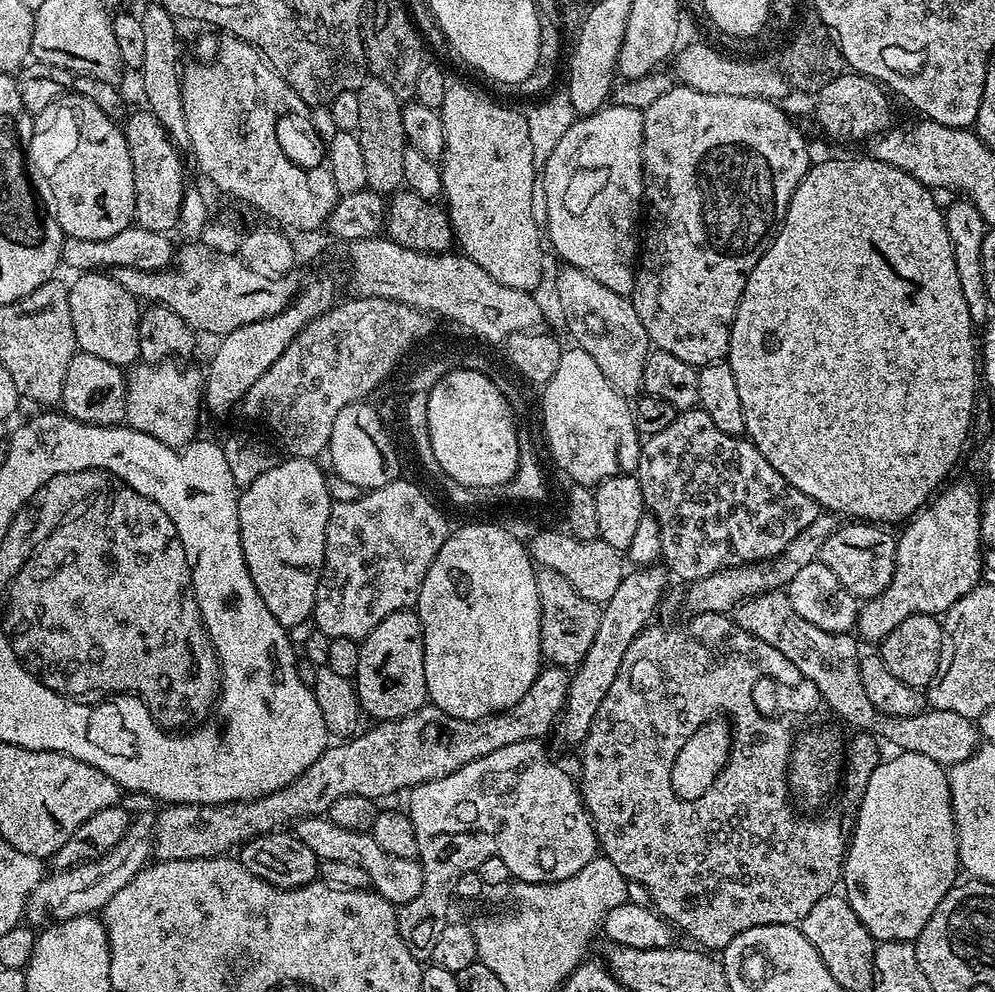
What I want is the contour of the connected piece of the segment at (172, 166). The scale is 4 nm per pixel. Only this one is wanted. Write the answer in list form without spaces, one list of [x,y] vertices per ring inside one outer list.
[[[149,110],[134,113],[128,121],[123,121],[122,127],[126,146],[130,150],[130,166],[134,166],[135,227],[171,233],[177,227],[186,189],[184,164],[180,161],[181,149],[173,144],[167,130]]]

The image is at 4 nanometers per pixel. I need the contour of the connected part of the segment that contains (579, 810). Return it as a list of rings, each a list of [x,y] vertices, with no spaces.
[[[527,740],[526,742],[514,742],[511,746],[502,746],[502,750],[494,750],[494,754],[486,754],[486,758],[478,758],[474,762],[462,766],[462,770],[458,770],[454,774],[446,774],[446,778],[438,778],[420,784],[407,793],[408,805],[406,805],[406,811],[408,817],[414,822],[414,834],[418,834],[418,850],[420,851],[418,859],[420,865],[424,867],[424,889],[418,894],[418,898],[399,905],[396,917],[398,918],[398,930],[402,934],[402,942],[406,942],[406,946],[416,957],[427,957],[434,950],[434,942],[438,942],[438,937],[442,935],[442,926],[449,924],[448,895],[453,895],[454,885],[458,882],[458,878],[462,878],[462,874],[467,872],[475,872],[480,861],[485,860],[487,856],[502,858],[502,862],[506,862],[506,866],[510,866],[512,877],[522,884],[562,882],[566,878],[576,876],[578,870],[582,870],[582,866],[586,866],[591,860],[597,859],[596,831],[592,825],[592,816],[584,807],[584,799],[580,797],[577,781],[574,779],[573,773],[571,776],[566,769],[559,768],[548,757],[548,752],[542,745],[543,743],[540,740]]]

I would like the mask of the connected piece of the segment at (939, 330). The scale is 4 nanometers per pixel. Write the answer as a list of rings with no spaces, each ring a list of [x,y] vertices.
[[[871,158],[864,160],[824,160],[821,164],[813,163],[809,167],[808,173],[802,178],[802,182],[794,190],[790,198],[790,206],[784,215],[784,221],[776,229],[776,236],[772,239],[772,244],[758,258],[758,266],[750,270],[750,278],[746,278],[746,290],[738,302],[736,317],[732,323],[732,333],[730,334],[730,346],[726,362],[730,370],[734,370],[734,383],[738,385],[738,399],[742,402],[742,414],[746,414],[746,426],[744,427],[747,439],[752,445],[802,494],[814,498],[814,502],[820,505],[821,509],[832,514],[839,514],[844,518],[851,518],[856,522],[871,522],[881,526],[893,526],[901,520],[907,521],[916,515],[933,499],[934,493],[945,483],[944,478],[951,474],[952,467],[960,460],[960,455],[964,452],[964,443],[968,440],[968,431],[974,428],[974,413],[977,411],[976,405],[976,384],[978,388],[978,340],[972,337],[974,325],[970,318],[970,310],[966,310],[966,298],[962,298],[962,282],[958,282],[958,266],[954,266],[954,246],[950,246],[950,234],[946,234],[946,222],[941,205],[936,205],[936,200],[931,191],[919,184],[914,177],[890,166],[886,162],[878,162]]]

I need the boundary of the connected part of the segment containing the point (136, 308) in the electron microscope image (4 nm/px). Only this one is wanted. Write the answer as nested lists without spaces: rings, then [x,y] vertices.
[[[103,271],[86,272],[75,279],[68,284],[68,297],[77,349],[119,366],[135,365],[140,354],[138,322],[141,305],[130,293],[122,290],[122,286],[118,286],[112,275]]]

